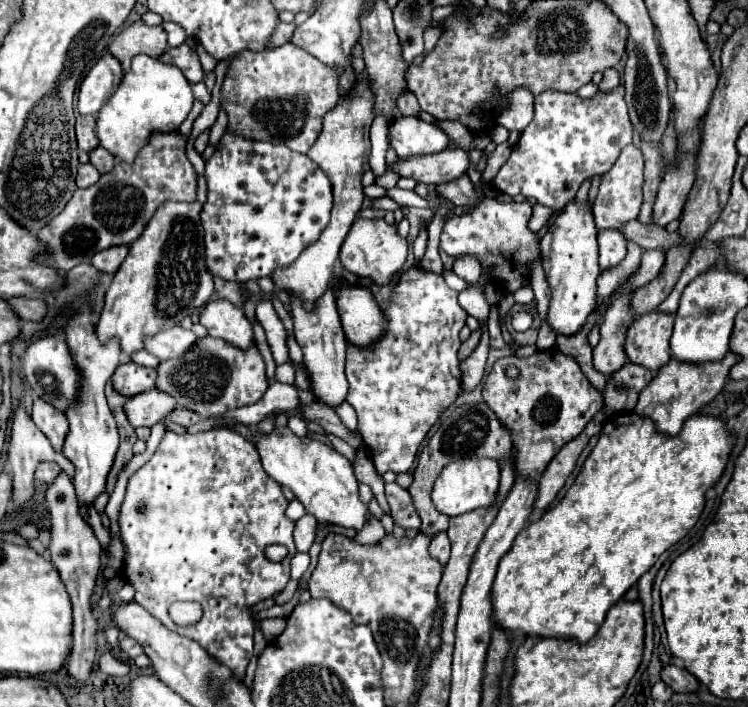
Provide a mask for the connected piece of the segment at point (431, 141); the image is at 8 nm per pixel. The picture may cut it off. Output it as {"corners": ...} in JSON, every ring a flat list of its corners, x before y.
{"corners":[[396,116,390,124,390,146,398,156,434,154,446,148,448,136,434,124,426,124,416,116]]}

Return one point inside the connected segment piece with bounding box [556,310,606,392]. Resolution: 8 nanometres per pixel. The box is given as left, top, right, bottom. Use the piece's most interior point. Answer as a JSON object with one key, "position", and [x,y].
{"position":[577,345]}

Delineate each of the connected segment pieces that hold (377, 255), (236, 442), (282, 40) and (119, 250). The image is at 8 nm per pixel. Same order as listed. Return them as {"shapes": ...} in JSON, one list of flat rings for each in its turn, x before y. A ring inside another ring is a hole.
{"shapes":[[[358,218,352,224,352,228,342,244,342,250,340,250,340,262,346,270,350,270,358,276,368,276,378,286,390,284,390,280,402,270,406,256,408,256,408,242,398,236,396,226,390,226,380,218,374,218,374,220]],[[168,430,158,446,158,450,154,452,154,456,142,466,138,468,132,478,128,480,128,488,126,488,126,496,124,496,124,502,122,502,122,508,120,508,120,514,118,514,118,526,120,526,120,538,122,538,122,544,124,544,124,568,122,568,122,574,124,578,132,584,134,588,134,602,138,602,140,606,144,606,154,618,158,618,168,630,172,632,178,632,180,636,186,636,190,640,196,640,214,660,218,660,222,666,228,666,232,672,234,672,234,678,238,678,240,682,244,680,246,676,246,666,252,658,252,634,254,634,254,622,252,622,252,606,258,604,260,600,264,598,270,598,274,596,276,592,280,592,286,582,290,580,290,560,292,556,298,552,296,546,294,546,294,538,292,538,292,532,294,532,294,522,290,518,286,518,284,510,288,506,288,500,284,498,282,494,282,488,278,482,274,482,262,468,260,464,260,458,258,458,258,452,256,448,246,440,242,438,238,432,234,430,206,430,206,432,196,432,196,434,176,434,172,430],[270,544,284,544,288,546,288,556,274,564,266,558,264,554,264,548,270,546],[178,600,194,600,194,602,200,602,202,608,204,608,204,614,202,614,202,620,194,626,188,626,188,628,182,628,182,626,176,626,170,616,168,616,168,608,170,604,178,602]],[[280,22,280,26,276,28,276,32,274,32,272,40,270,40,270,48,286,44,286,42,290,40,290,34,294,32,294,28,296,28,296,24,294,24,294,22,288,22,288,24,286,24,286,22]],[[114,246,114,248,106,248,102,252,98,252,94,258,92,258,92,264,96,270,104,272,104,274,114,274,120,264,124,262,128,254,128,246]]]}

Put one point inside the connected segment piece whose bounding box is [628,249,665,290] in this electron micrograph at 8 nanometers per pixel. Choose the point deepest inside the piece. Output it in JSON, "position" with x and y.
{"position":[652,261]}

